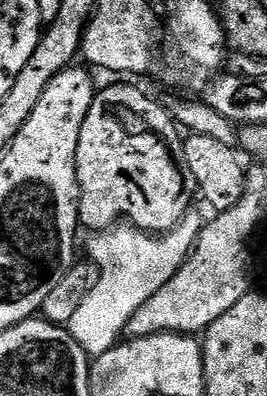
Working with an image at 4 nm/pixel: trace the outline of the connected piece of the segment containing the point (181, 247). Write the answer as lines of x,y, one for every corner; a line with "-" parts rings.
191,210
174,230
166,234
152,234
134,226
116,226
90,237
87,252
91,256
88,257
99,269
99,277
89,294
85,294
85,302
81,302
69,325
72,338
87,351
88,357
105,354
120,343
129,318
133,318
133,314
137,314
137,310
141,310
141,306
145,306
145,302
149,302
149,298
153,298
181,270
204,223
204,217

